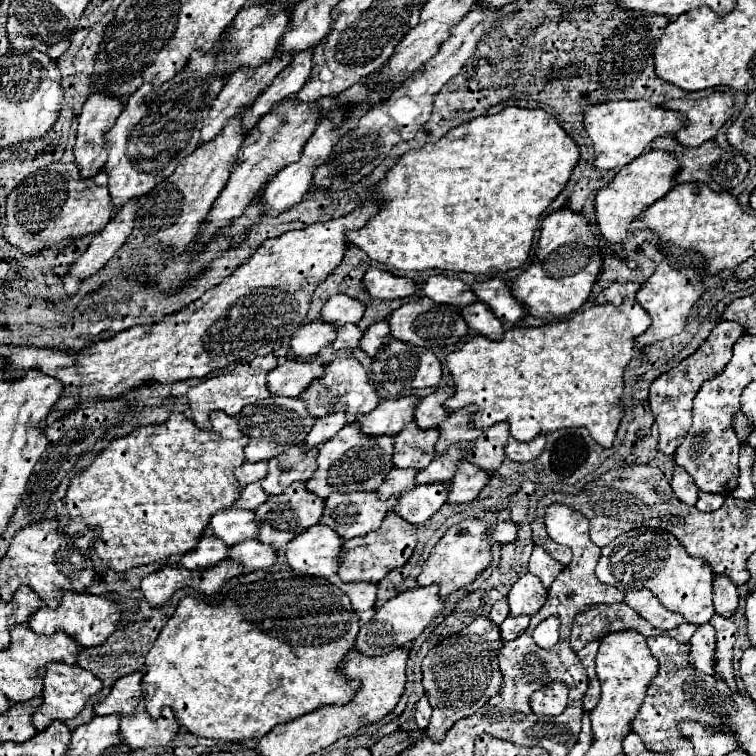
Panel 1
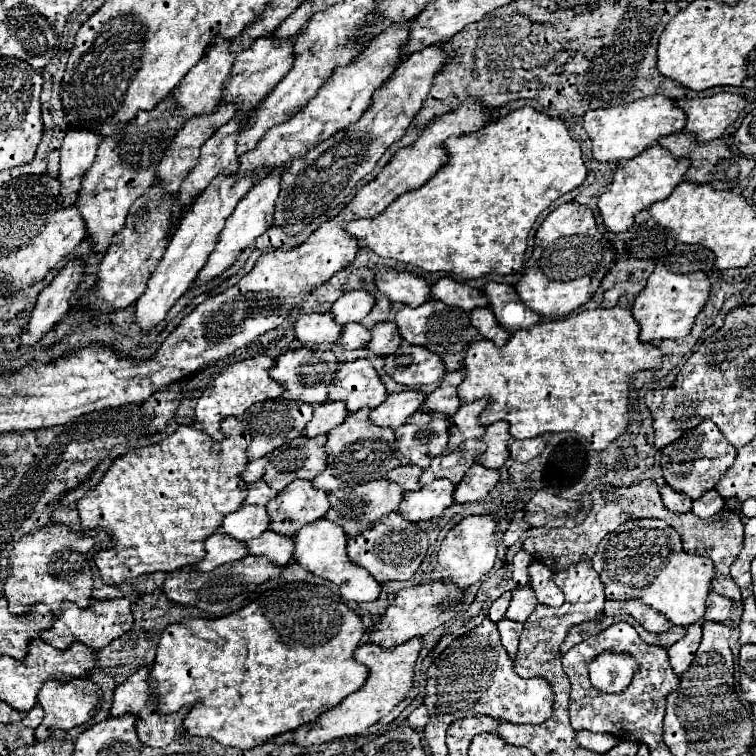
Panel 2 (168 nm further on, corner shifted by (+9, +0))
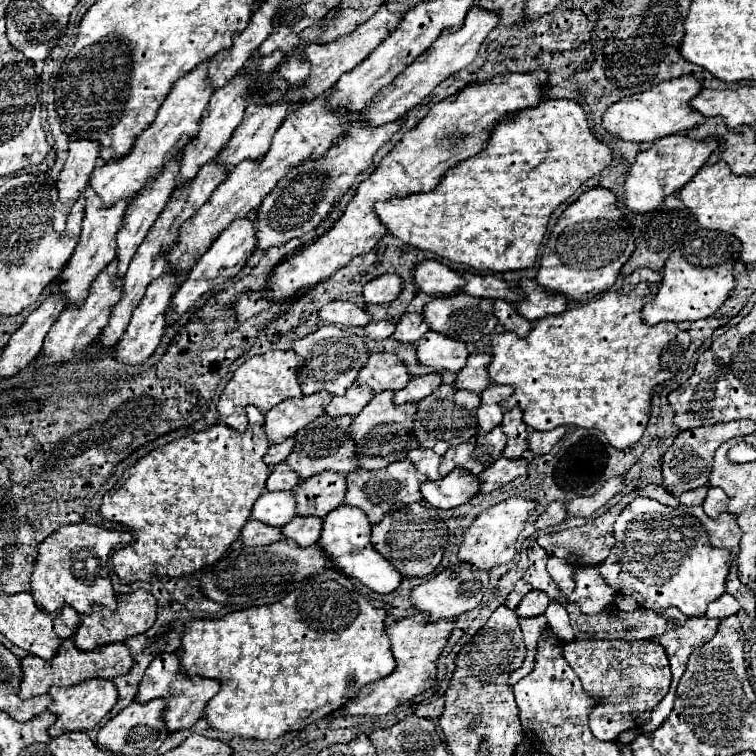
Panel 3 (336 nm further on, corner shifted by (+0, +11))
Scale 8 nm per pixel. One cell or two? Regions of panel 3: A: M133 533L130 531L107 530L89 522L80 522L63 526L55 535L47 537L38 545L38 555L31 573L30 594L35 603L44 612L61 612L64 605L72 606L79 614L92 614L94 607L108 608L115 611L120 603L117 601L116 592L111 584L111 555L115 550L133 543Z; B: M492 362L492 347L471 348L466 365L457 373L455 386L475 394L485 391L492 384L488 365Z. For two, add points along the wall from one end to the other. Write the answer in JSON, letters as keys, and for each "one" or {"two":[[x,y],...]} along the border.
{"A":"one","B":"one"}

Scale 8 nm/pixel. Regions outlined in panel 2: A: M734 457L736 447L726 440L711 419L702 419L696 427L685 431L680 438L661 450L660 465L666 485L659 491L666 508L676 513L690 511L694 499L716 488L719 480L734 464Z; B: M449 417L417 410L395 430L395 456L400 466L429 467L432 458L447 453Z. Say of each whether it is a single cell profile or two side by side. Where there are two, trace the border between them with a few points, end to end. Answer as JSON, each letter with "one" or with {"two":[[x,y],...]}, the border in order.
{"A":{"two":[[666,484],[686,494],[692,500]]},"B":"one"}

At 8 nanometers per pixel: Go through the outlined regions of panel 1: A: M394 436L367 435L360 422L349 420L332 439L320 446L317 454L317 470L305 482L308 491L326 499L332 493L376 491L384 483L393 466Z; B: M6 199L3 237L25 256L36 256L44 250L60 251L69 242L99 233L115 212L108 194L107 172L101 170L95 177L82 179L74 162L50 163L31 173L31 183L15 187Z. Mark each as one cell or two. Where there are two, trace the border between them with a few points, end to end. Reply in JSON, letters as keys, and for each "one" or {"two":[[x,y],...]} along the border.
{"A":"one","B":"one"}

